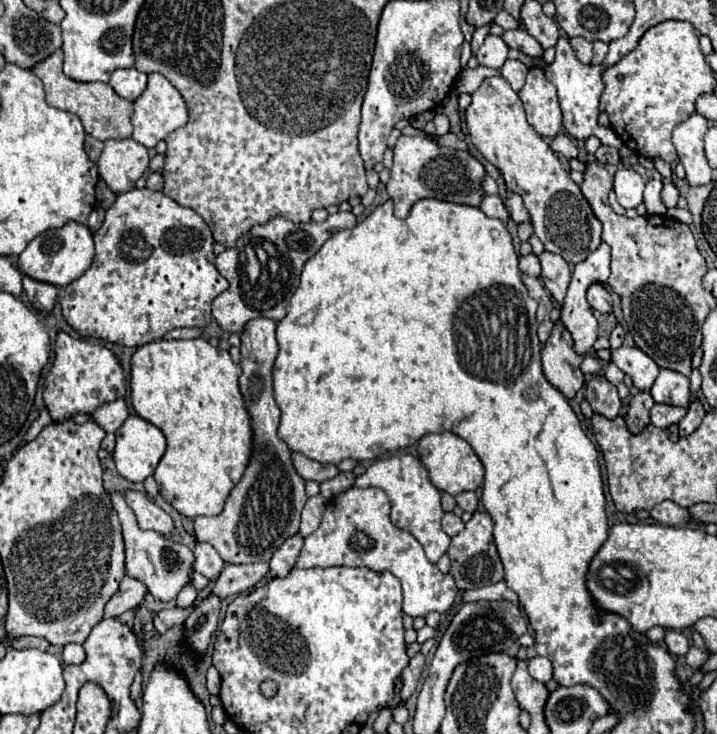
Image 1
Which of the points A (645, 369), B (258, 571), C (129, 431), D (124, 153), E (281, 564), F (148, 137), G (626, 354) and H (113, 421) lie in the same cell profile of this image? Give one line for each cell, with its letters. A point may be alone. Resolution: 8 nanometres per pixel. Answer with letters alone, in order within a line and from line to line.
A G
B
C
D
E
F
H

